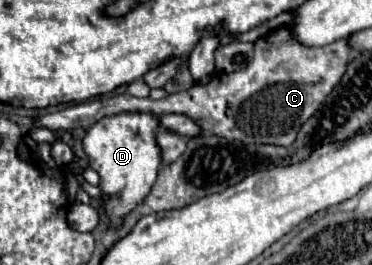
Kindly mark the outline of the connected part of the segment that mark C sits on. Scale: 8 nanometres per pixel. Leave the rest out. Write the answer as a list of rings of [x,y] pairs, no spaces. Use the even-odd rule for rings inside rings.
[[[280,26],[270,30],[266,36],[258,38],[254,44],[252,62],[238,72],[216,72],[206,84],[194,84],[184,92],[170,94],[164,100],[150,98],[132,98],[132,96],[104,96],[98,100],[82,102],[76,106],[68,106],[54,114],[40,116],[32,128],[48,128],[52,132],[58,130],[88,130],[104,116],[112,116],[118,112],[142,112],[150,110],[154,114],[186,114],[196,120],[204,132],[212,132],[216,136],[228,140],[240,140],[246,144],[278,144],[290,146],[296,140],[302,124],[318,110],[322,100],[338,86],[342,80],[350,56],[352,56],[350,38],[336,40],[334,44],[326,44],[322,48],[310,48],[296,40],[292,28]]]

